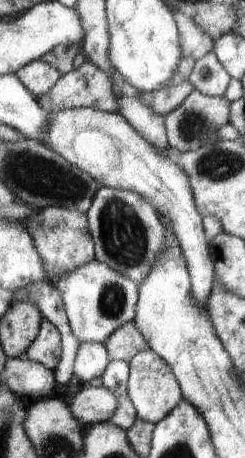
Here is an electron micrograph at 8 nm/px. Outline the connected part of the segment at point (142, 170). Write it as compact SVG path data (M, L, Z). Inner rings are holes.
M73 108L51 112L48 132L43 144L64 157L65 161L84 170L85 173L90 173L100 186L141 194L141 197L150 201L159 217L165 216L170 221L188 263L194 304L199 306L201 311L206 311L206 301L211 294L215 279L215 262L207 235L204 233L203 217L196 210L195 199L191 197L192 190L188 176L177 165L176 159L167 158L153 147L153 144L141 138L140 133L137 133L137 130L119 112L109 113L95 108Z

